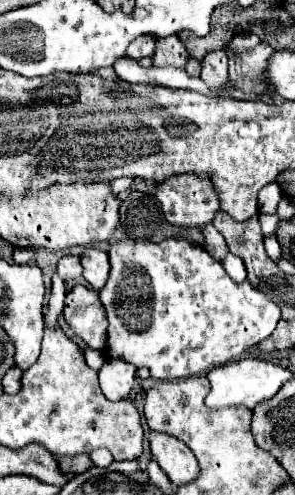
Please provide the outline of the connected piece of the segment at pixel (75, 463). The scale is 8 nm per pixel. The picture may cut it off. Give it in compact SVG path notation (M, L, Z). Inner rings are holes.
M80 454L80 456L74 456L74 458L58 458L62 470L66 472L74 472L74 474L82 474L88 466L90 466L90 458L86 454Z

